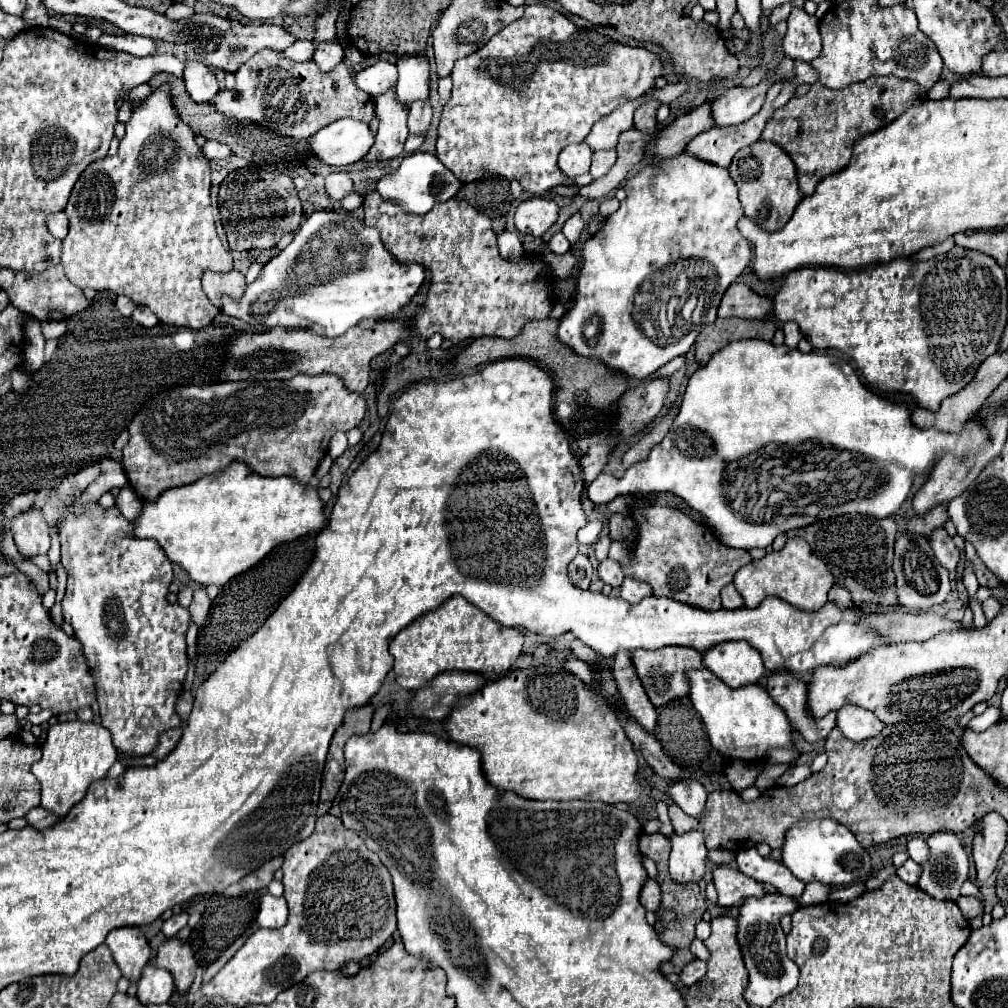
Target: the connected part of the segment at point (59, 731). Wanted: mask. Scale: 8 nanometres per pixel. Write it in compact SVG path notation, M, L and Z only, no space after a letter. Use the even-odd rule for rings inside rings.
M79 719L55 723L47 731L41 761L33 763L31 769L41 781L41 805L59 817L67 815L67 811L85 797L89 785L95 779L103 779L115 761L117 749L113 747L111 733L105 727L97 723L83 723Z

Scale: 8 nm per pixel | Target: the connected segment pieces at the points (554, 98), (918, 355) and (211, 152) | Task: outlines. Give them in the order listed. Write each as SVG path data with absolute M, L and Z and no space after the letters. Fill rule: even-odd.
M529 5L525 7L525 15L517 21L513 21L511 25L507 25L505 29L501 29L497 35L491 37L491 41L487 45L483 45L479 51L475 51L469 57L463 57L455 63L451 79L453 79L453 93L449 103L443 107L443 115L441 115L441 123L439 123L439 137L437 137L437 159L449 169L453 171L463 183L471 183L475 179L481 179L483 175L497 175L497 177L505 177L505 179L517 179L521 183L521 187L533 195L543 195L547 193L553 185L569 185L571 179L565 177L557 165L557 157L561 153L561 149L570 143L581 143L585 141L589 129L593 127L595 121L599 121L601 117L613 113L617 107L625 105L627 101L637 99L639 95L647 93L649 89L653 89L653 83L657 77L661 77L663 65L661 61L649 53L647 49L637 49L637 47L629 47L629 45L621 45L621 43L613 43L611 39L597 35L595 31L587 31L587 29L579 29L577 25L573 25L565 15L561 15L559 11L545 7L545 5Z
M957 247L957 257L951 257L949 253L945 257L937 257L937 259L929 259L929 261L913 261L913 259L895 259L887 265L877 265L877 267L869 267L861 273L843 273L843 271L837 271L837 269L831 269L831 267L805 267L805 269L795 269L791 271L787 277L785 277L785 283L783 287L777 291L777 295L773 297L773 315L781 321L781 323L787 323L787 321L795 321L801 329L801 333L813 343L815 349L839 349L843 353L847 353L855 363L857 367L861 369L863 377L867 379L867 383L879 387L881 391L885 393L907 393L915 399L915 405L921 407L921 409L939 409L941 401L945 397L951 397L955 393L959 393L977 373L979 365L997 351L997 345L999 345L999 339L1001 339L1001 333L1005 329L1005 323L1007 323L1007 285L1005 285L1005 271L1003 267L999 267L999 263L989 257L989 255L983 255L979 251L969 251L969 249L961 249ZM911 275L915 279L915 287L911 293L903 291L901 283L903 279Z
M205 141L205 145L201 147L203 149L203 155L207 159L225 159L227 155L231 155L231 149L219 141Z

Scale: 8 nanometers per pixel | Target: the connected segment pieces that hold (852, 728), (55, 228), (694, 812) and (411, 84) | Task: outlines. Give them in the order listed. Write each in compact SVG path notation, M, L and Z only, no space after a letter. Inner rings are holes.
M845 705L841 711L837 711L837 727L851 741L865 741L865 739L871 739L877 733L881 733L885 723L881 723L867 709L861 709L855 705Z
M63 211L47 217L47 229L51 229L51 235L55 235L57 239L63 239L67 235L67 227L69 227L69 221Z
M693 777L679 779L679 781L671 783L667 787L667 795L669 795L669 799L673 803L677 803L691 817L699 817L703 813L703 809L705 809L707 791L705 791L703 783L699 783Z
M405 55L397 61L399 81L397 99L403 105L427 101L429 97L429 59L425 55Z

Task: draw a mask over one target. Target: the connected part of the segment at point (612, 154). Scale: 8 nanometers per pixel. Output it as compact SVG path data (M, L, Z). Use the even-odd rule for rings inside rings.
M607 149L607 151L595 151L593 153L593 163L591 163L591 177L597 179L597 177L603 177L617 161L616 149Z

